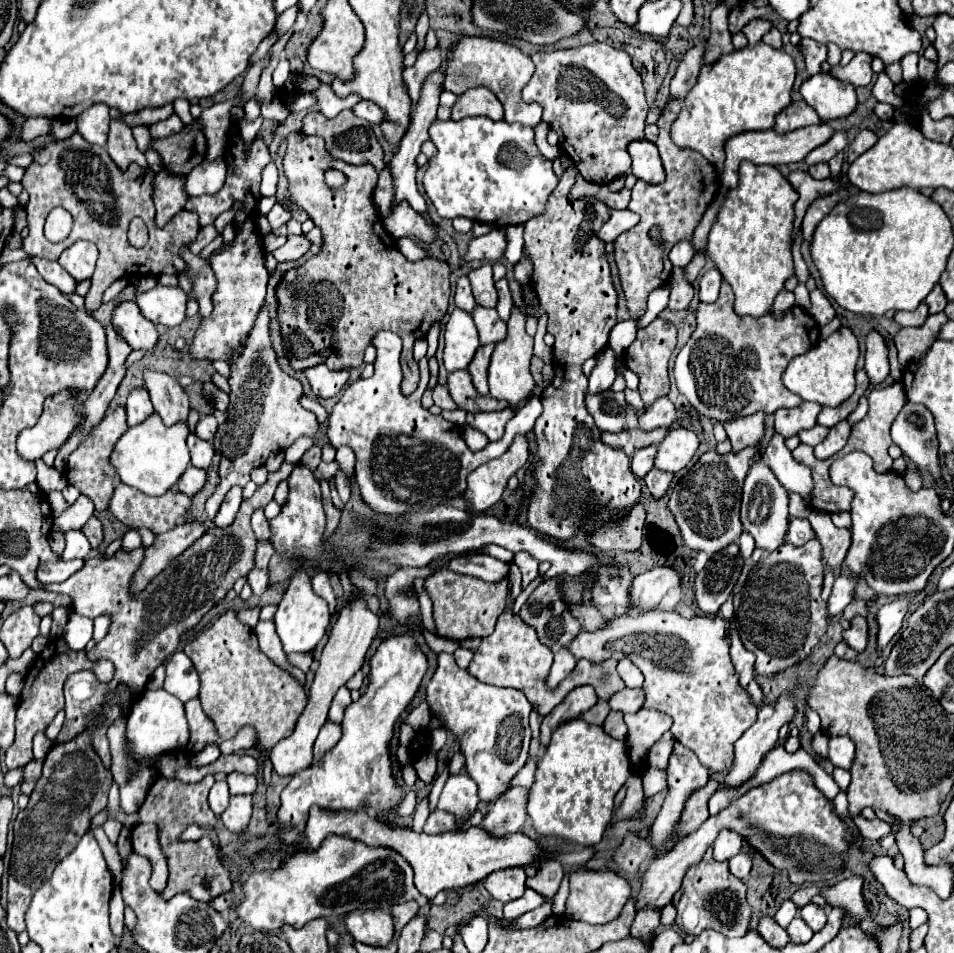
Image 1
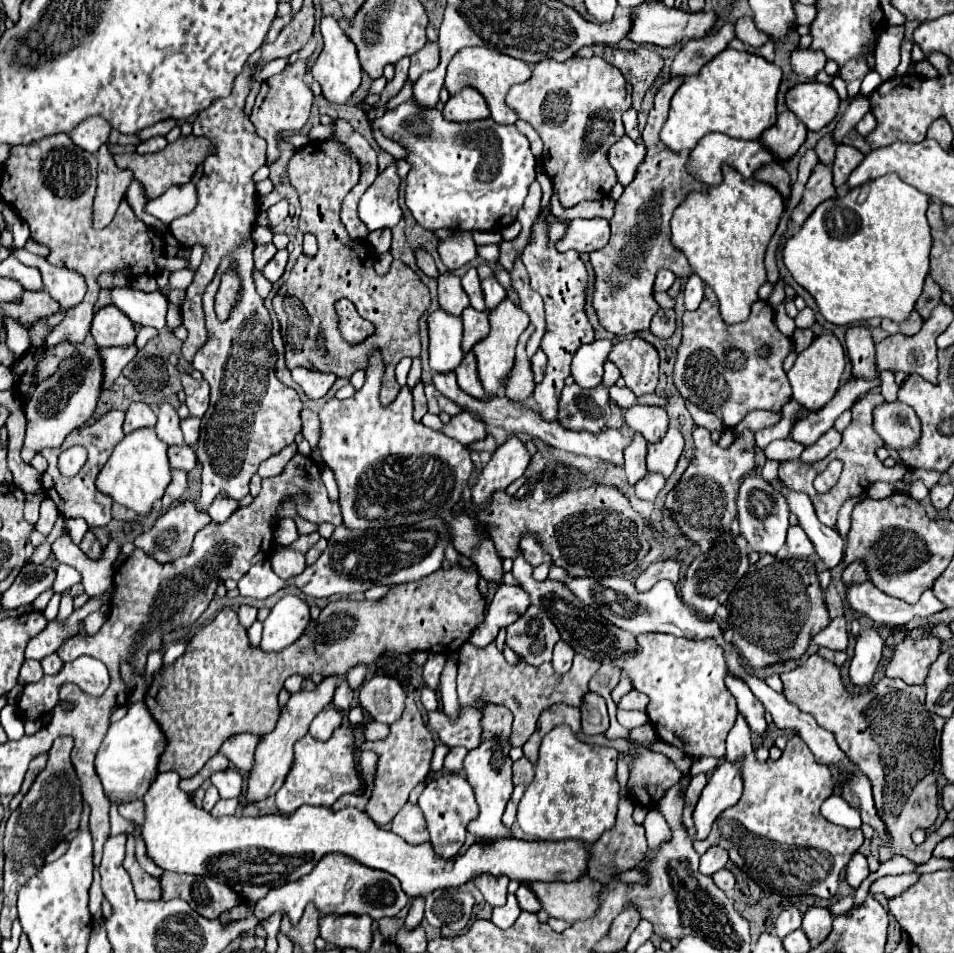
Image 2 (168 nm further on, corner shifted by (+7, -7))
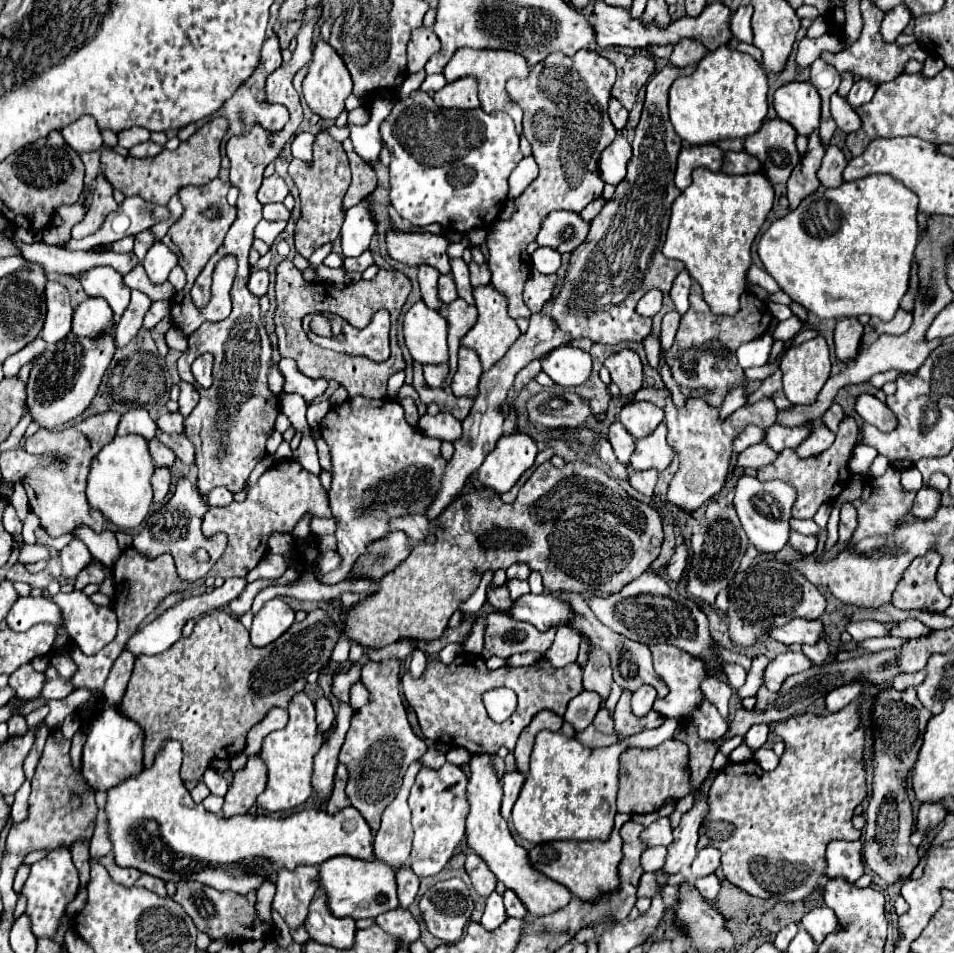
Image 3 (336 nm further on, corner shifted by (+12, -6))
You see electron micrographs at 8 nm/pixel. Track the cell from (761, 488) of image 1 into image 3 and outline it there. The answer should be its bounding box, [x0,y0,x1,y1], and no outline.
[734,476,796,552]

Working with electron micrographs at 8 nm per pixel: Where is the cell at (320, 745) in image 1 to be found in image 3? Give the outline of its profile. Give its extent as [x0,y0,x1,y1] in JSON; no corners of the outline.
[314,698,336,732]

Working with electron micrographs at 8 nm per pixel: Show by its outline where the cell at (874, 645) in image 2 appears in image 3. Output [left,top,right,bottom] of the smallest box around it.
[824,682,864,712]

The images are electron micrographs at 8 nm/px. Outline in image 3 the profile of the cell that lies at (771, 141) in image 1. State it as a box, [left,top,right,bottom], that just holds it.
[676,146,722,190]

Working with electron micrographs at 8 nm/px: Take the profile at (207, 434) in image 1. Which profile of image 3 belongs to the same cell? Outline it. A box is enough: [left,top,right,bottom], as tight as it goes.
[156,412,184,434]

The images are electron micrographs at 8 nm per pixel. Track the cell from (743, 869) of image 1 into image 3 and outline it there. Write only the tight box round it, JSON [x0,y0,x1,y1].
[694,874,720,900]

